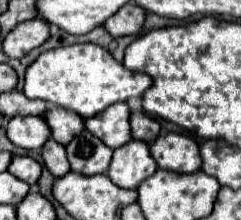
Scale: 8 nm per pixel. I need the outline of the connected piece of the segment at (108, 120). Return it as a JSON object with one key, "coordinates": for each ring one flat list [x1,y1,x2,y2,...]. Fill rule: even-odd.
{"coordinates":[[115,103,107,107,105,111,85,119,85,129,97,135,107,147,117,149,125,143,129,143,131,131,129,131,129,107,127,103]]}

